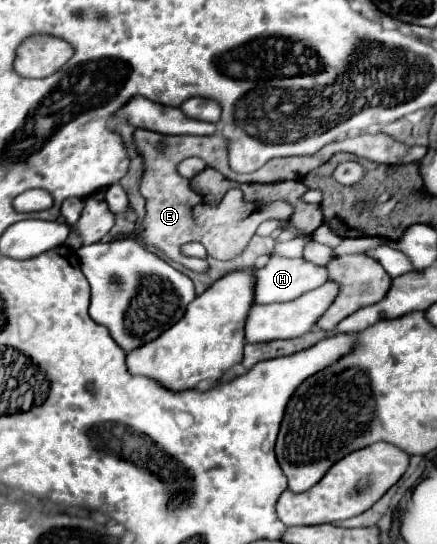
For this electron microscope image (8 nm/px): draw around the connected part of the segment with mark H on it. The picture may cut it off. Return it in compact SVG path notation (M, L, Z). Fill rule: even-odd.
M271 255L271 261L255 271L255 301L283 303L301 297L303 293L327 283L327 267L299 259Z

